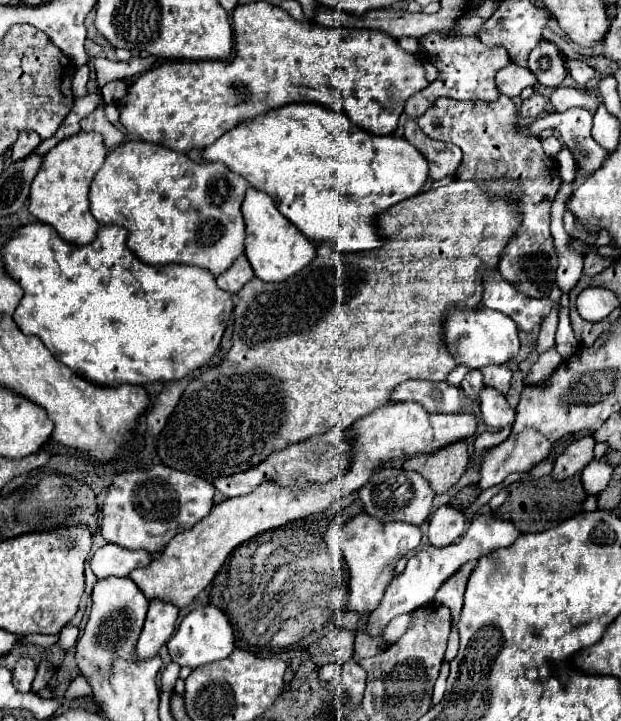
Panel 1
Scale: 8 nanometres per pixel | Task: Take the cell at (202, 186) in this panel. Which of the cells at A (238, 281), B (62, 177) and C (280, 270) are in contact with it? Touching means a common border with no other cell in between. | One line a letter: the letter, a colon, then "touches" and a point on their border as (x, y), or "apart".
A: touches (231, 265)
B: touches (89, 189)
C: touches (244, 220)

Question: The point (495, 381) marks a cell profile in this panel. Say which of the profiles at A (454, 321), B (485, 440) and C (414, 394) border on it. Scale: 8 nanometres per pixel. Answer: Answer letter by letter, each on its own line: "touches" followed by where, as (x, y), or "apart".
A: touches (493, 365)
B: apart
C: apart

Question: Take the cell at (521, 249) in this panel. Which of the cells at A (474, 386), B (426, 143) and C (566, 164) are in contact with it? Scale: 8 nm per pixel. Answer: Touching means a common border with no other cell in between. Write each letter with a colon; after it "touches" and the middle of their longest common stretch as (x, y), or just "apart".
A: apart
B: touches (442, 141)
C: touches (558, 171)

